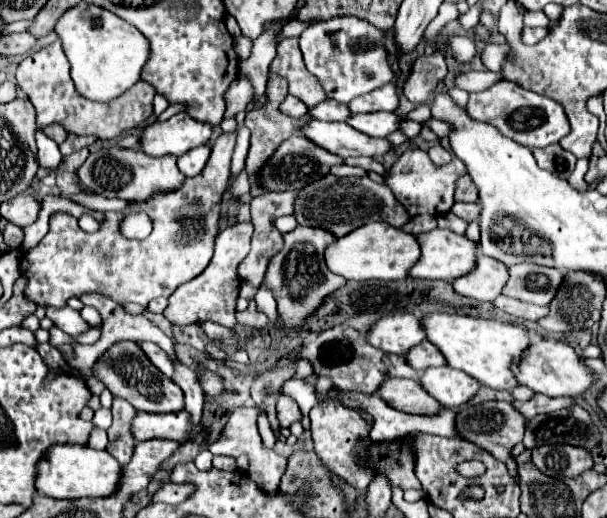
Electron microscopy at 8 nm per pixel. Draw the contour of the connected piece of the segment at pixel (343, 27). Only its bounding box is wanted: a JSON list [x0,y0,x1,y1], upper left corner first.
[300,16,394,104]

